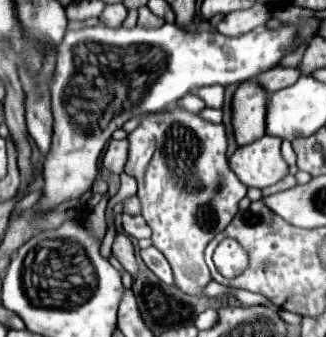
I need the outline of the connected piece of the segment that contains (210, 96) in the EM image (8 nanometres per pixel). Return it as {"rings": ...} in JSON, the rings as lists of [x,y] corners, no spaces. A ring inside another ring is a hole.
{"rings":[[[207,86],[201,90],[193,90],[193,94],[203,98],[209,108],[223,108],[223,100],[225,100],[225,88],[223,86]]]}

